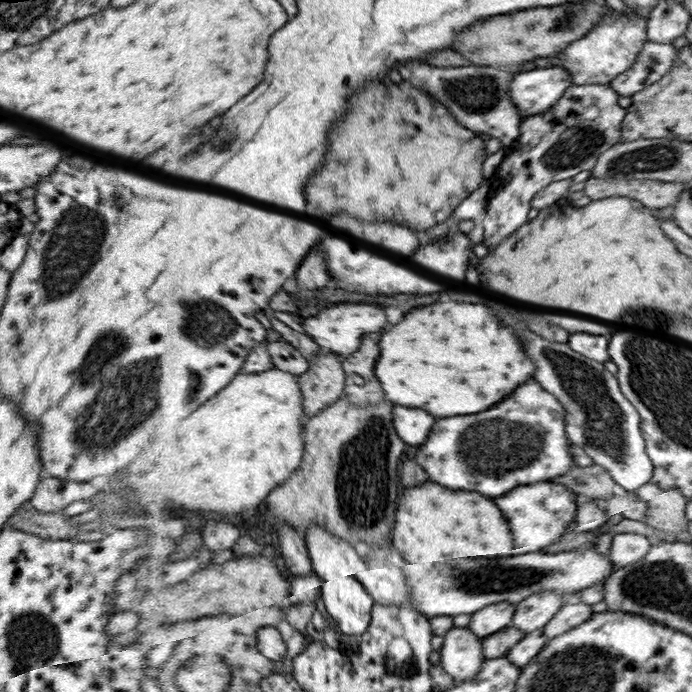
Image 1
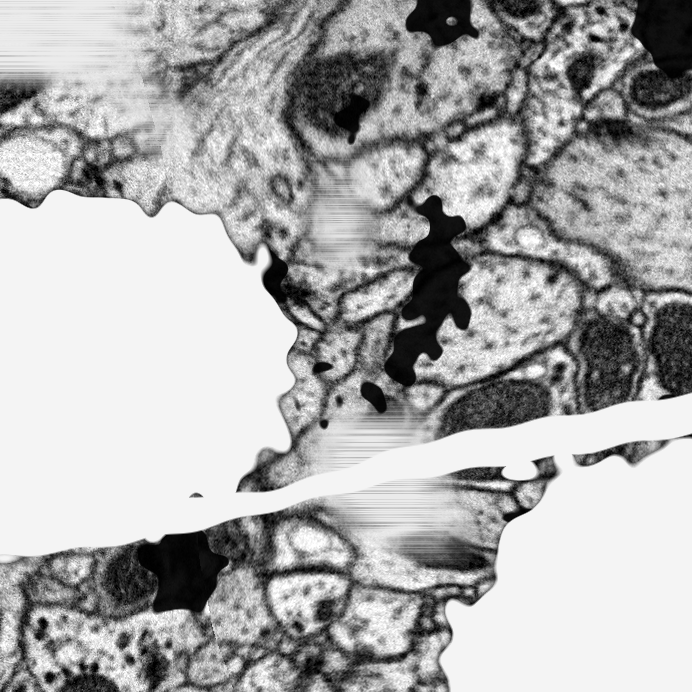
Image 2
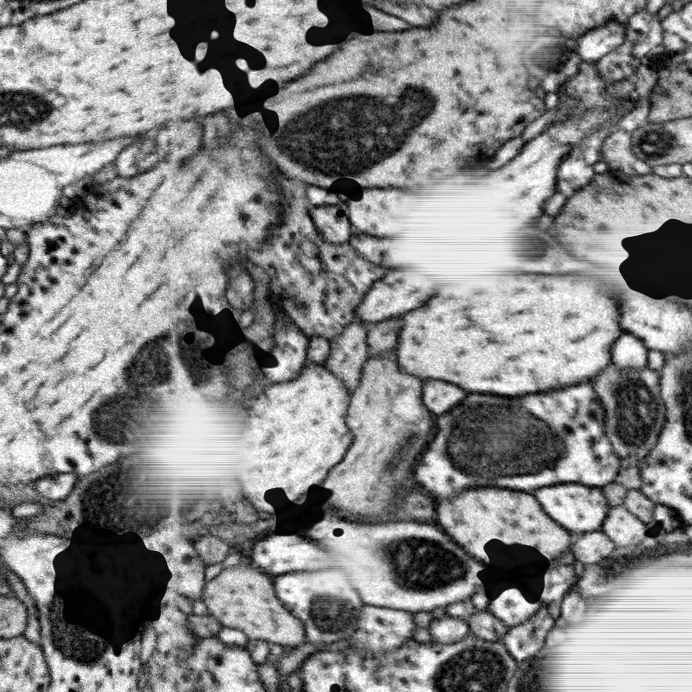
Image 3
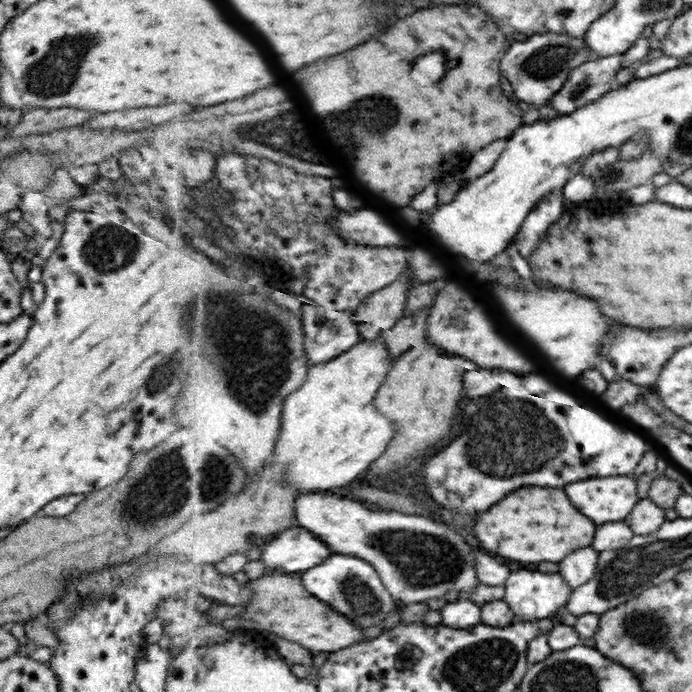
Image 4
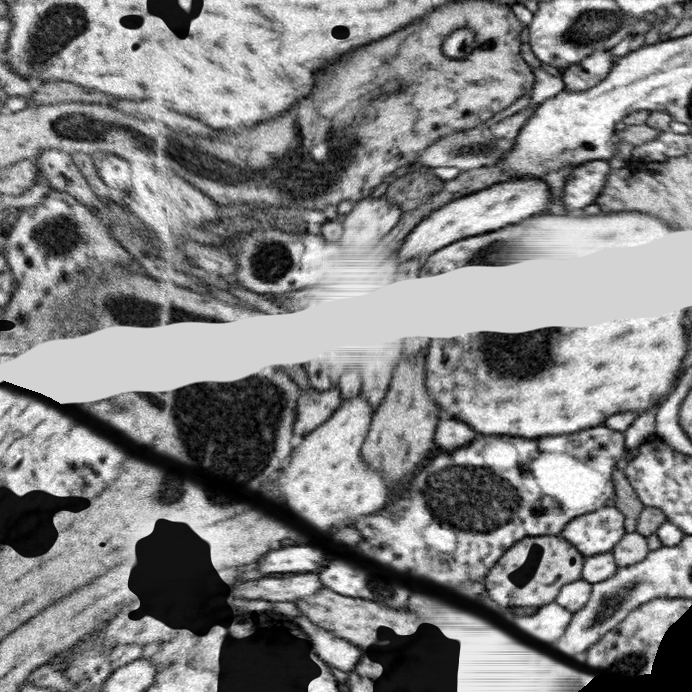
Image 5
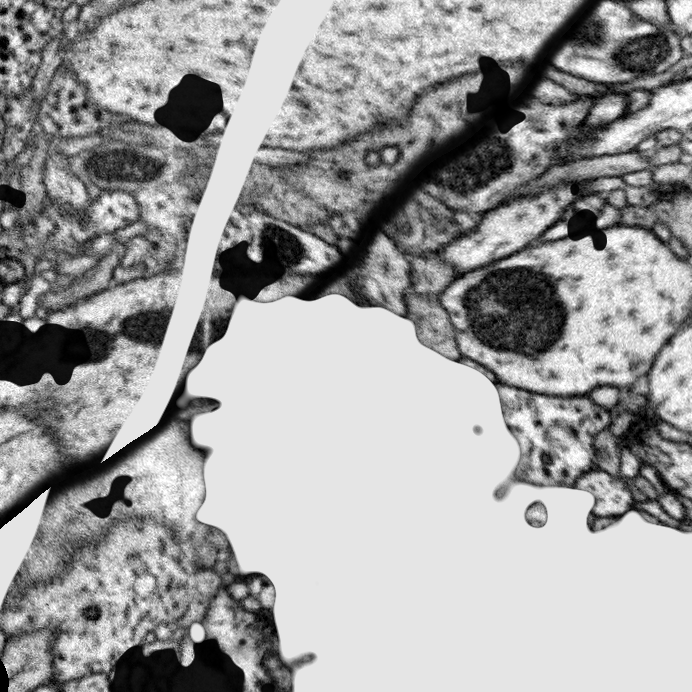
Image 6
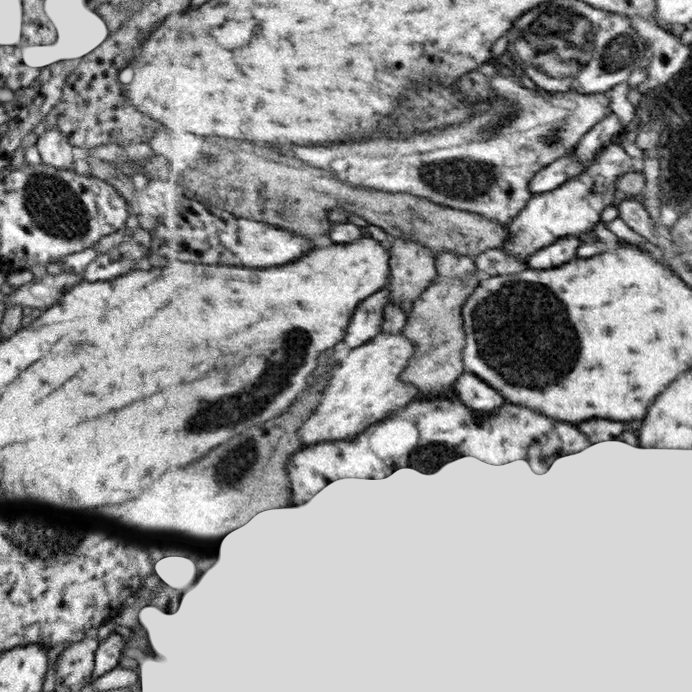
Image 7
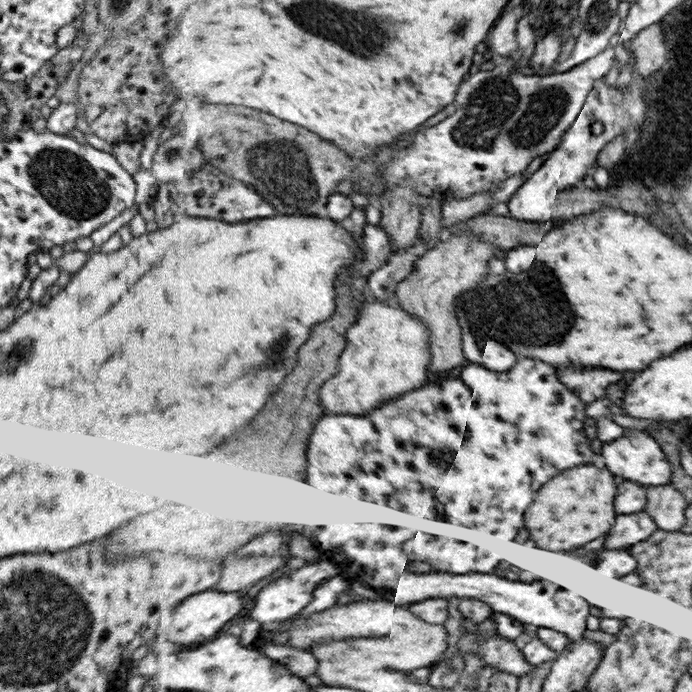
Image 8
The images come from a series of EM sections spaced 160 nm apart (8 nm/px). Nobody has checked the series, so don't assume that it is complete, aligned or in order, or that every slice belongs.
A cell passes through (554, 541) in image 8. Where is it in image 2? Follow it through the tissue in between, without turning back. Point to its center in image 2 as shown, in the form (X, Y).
(489, 520)

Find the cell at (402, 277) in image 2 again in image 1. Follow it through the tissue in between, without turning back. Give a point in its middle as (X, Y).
(336, 330)

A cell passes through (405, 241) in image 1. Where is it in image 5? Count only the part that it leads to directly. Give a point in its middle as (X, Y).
(365, 228)

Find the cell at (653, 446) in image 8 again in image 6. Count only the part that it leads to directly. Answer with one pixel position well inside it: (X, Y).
(605, 495)

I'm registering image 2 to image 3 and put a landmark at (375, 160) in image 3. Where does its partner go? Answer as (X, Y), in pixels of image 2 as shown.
(370, 119)

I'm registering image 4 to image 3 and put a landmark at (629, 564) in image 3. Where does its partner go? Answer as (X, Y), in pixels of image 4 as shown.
(641, 561)

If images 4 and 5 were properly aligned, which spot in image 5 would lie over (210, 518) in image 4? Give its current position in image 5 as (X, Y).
(209, 531)

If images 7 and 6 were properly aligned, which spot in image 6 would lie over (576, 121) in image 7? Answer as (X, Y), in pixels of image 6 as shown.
(598, 107)

